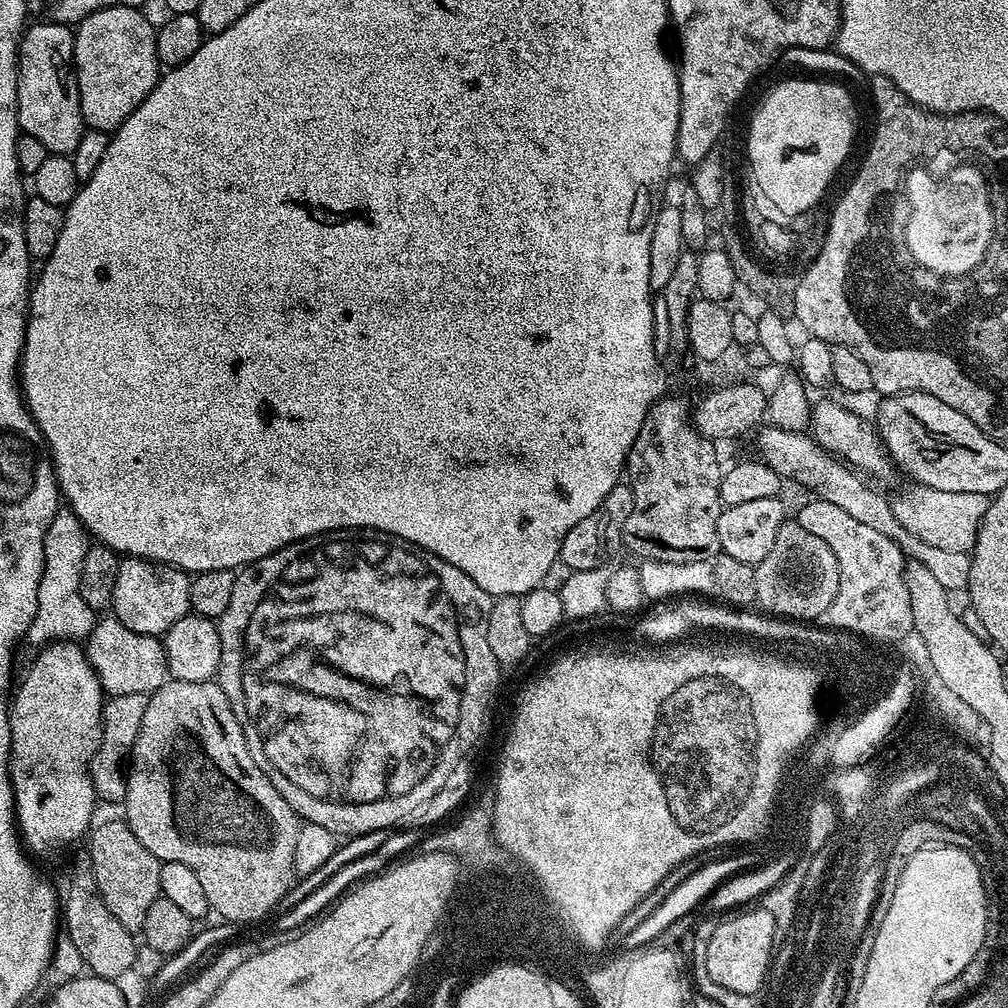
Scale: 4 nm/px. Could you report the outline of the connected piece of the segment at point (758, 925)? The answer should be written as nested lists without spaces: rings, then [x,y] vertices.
[[[752,912],[752,916],[740,916],[736,918],[733,914],[727,917],[727,920],[721,922],[712,933],[707,933],[706,943],[704,946],[704,957],[706,958],[706,970],[710,970],[710,978],[714,978],[714,982],[718,982],[718,986],[726,986],[728,988],[740,988],[740,994],[747,996],[756,996],[761,991],[760,979],[764,977],[764,960],[768,960],[768,948],[772,941],[772,916],[764,916],[764,912]]]

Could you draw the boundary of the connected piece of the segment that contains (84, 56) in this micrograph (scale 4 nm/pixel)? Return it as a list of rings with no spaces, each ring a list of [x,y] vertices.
[[[114,6],[98,10],[75,25],[72,62],[76,65],[80,105],[88,128],[107,133],[119,128],[160,81],[162,65],[156,49],[156,28],[144,14],[139,8]]]

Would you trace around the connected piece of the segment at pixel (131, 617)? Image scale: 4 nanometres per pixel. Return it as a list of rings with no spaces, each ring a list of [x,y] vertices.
[[[137,556],[121,559],[118,566],[118,582],[114,582],[114,602],[110,612],[122,626],[138,634],[163,637],[164,633],[178,622],[178,618],[189,615],[190,602],[189,573],[170,564],[160,564],[157,560],[143,560]]]

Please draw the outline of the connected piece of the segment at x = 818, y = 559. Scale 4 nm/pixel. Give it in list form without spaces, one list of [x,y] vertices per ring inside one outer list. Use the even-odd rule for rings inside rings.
[[[794,518],[785,519],[770,554],[755,565],[755,570],[756,604],[770,616],[816,622],[827,613],[830,602],[834,602],[834,594],[838,594],[838,558],[834,558],[834,550],[830,550],[811,528],[802,526]]]

